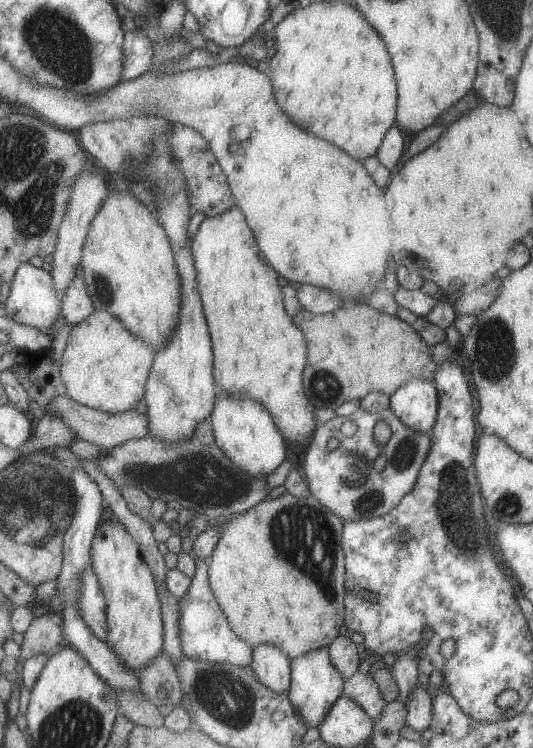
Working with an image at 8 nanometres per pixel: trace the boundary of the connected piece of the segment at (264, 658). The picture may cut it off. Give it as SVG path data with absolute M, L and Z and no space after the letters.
M263 643L253 648L251 668L264 687L274 692L291 688L291 660L280 648Z

